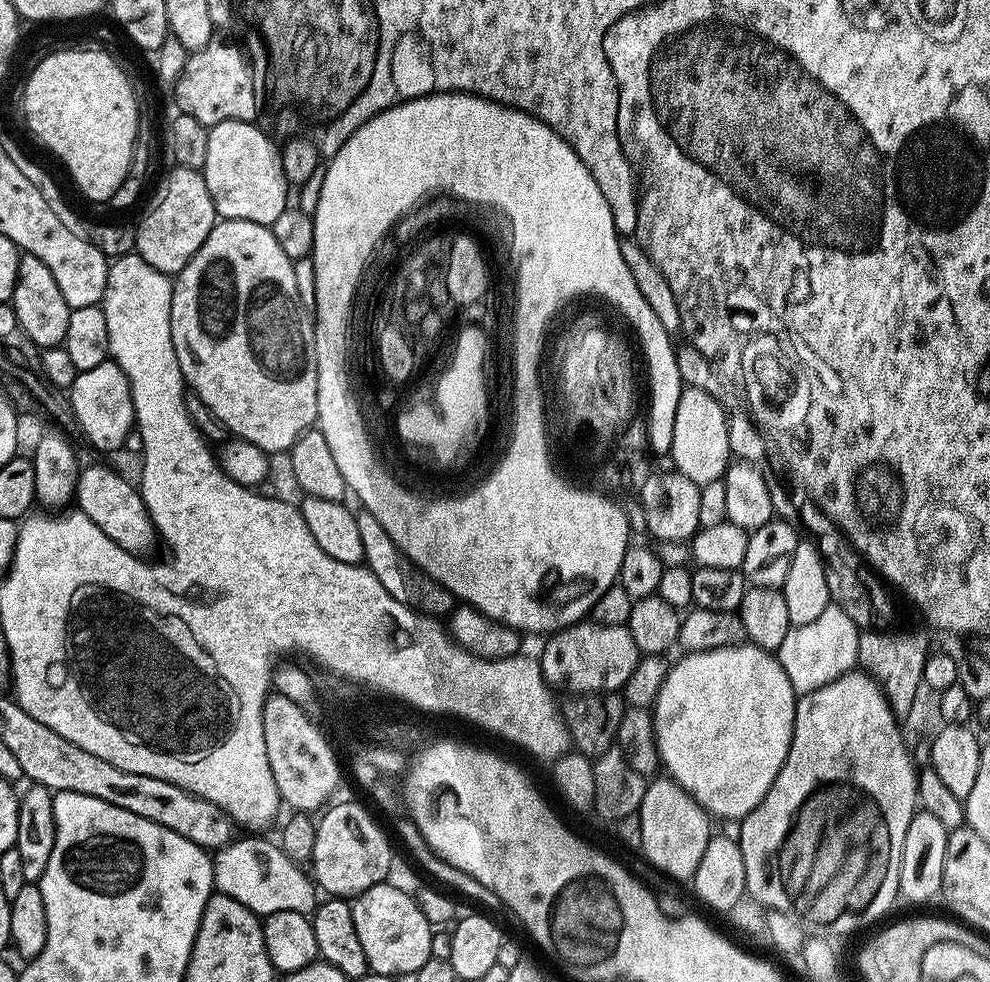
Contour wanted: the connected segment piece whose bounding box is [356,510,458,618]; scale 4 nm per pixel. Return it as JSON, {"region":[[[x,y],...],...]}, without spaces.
{"region":[[[366,510],[356,512],[356,521],[358,522],[358,534],[362,537],[362,550],[364,551],[364,564],[368,571],[382,582],[382,590],[390,594],[398,602],[402,602],[406,607],[414,612],[419,612],[421,616],[429,618],[451,617],[454,609],[457,607],[457,597],[453,596],[445,584],[438,583],[433,576],[424,572],[414,561],[409,558],[405,552],[386,534],[386,530]]]}

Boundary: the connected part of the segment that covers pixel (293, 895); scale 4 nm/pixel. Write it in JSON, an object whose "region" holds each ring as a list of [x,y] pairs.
{"region":[[[233,839],[211,857],[211,862],[215,891],[221,896],[242,902],[242,906],[261,918],[282,910],[308,914],[317,903],[317,889],[313,881],[306,872],[304,877],[304,872],[300,869],[303,867],[297,866],[273,841],[271,844],[268,840]]]}

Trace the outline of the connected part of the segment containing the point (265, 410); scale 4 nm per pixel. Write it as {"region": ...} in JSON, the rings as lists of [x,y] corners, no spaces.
{"region":[[[221,219],[210,230],[206,242],[190,258],[188,265],[178,273],[172,286],[172,305],[170,306],[170,330],[174,342],[174,354],[178,358],[184,383],[205,403],[212,415],[233,437],[252,443],[267,454],[287,453],[292,443],[317,423],[318,382],[316,381],[316,351],[314,350],[314,320],[298,300],[298,286],[294,282],[293,259],[283,252],[283,246],[276,240],[271,227],[258,222]]]}

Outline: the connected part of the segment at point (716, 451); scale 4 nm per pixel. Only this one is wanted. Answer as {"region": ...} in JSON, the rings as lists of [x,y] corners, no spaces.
{"region":[[[685,387],[681,391],[678,410],[674,414],[674,438],[670,455],[676,463],[676,471],[701,486],[721,479],[728,471],[728,418],[719,402],[710,398],[706,390]]]}

